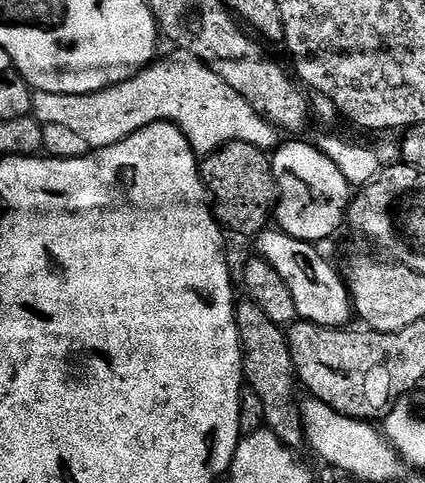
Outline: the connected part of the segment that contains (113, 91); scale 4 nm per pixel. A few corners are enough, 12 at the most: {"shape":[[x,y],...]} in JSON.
{"shape":[[193,56],[85,96],[34,91],[34,120],[90,149],[174,124],[198,157],[278,129]]}

